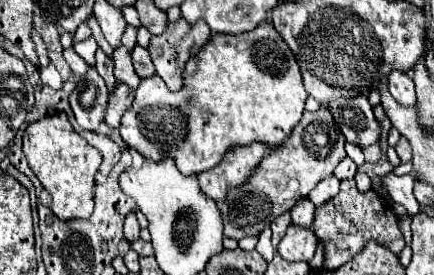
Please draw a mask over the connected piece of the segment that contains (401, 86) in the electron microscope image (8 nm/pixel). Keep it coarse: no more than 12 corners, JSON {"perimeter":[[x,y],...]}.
{"perimeter":[[392,72],[388,90],[402,106],[416,104],[408,74]]}

